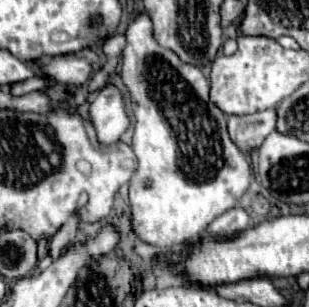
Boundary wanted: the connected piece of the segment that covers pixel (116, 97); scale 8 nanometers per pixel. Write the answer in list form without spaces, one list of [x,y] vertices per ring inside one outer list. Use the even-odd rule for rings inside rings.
[[[107,84],[103,90],[99,90],[97,98],[91,102],[89,116],[97,130],[97,138],[103,144],[117,142],[129,128],[129,114],[125,110],[123,96],[113,84]]]

